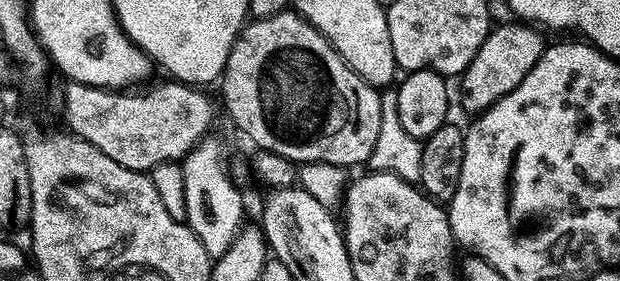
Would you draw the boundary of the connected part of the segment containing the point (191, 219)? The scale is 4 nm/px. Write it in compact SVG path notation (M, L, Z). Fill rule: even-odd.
M215 136L206 137L180 163L183 174L185 217L210 257L222 256L243 226L243 198L229 174L229 148Z

